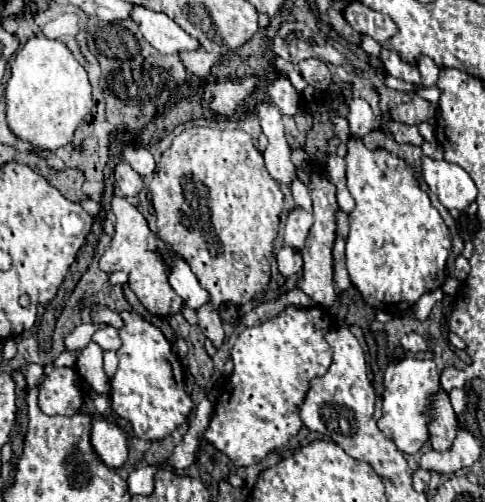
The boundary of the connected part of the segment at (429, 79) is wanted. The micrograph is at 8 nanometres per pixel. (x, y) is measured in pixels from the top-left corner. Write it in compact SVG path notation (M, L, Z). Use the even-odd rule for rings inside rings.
M422 57L418 69L420 69L420 75L422 75L422 85L424 87L434 87L436 81L438 81L438 73L440 73L436 63L430 57Z

